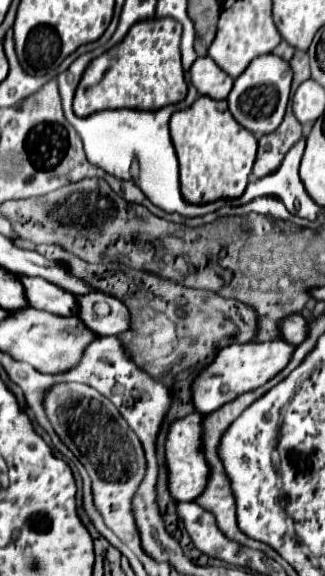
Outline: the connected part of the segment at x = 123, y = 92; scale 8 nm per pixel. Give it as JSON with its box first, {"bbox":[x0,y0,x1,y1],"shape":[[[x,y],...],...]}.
{"bbox":[73,18,187,118],"shape":[[[151,18],[131,26],[129,34],[109,52],[95,58],[85,70],[75,98],[73,112],[79,118],[101,110],[137,108],[159,110],[167,104],[177,104],[187,96],[187,82],[181,68],[181,24],[173,18]]]}

